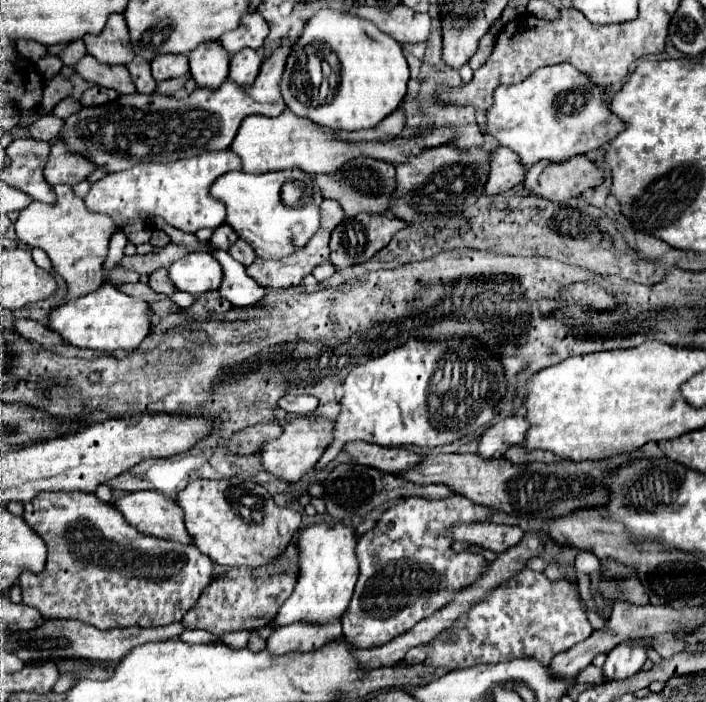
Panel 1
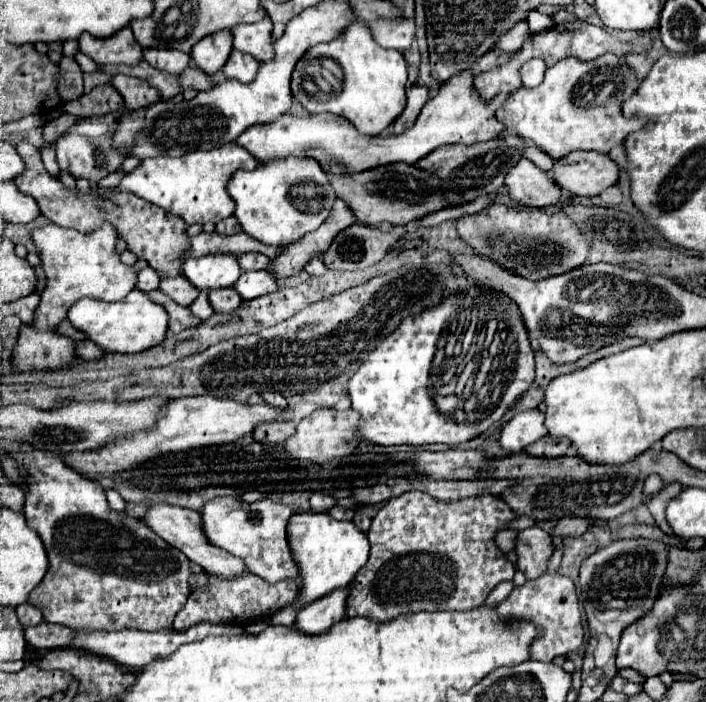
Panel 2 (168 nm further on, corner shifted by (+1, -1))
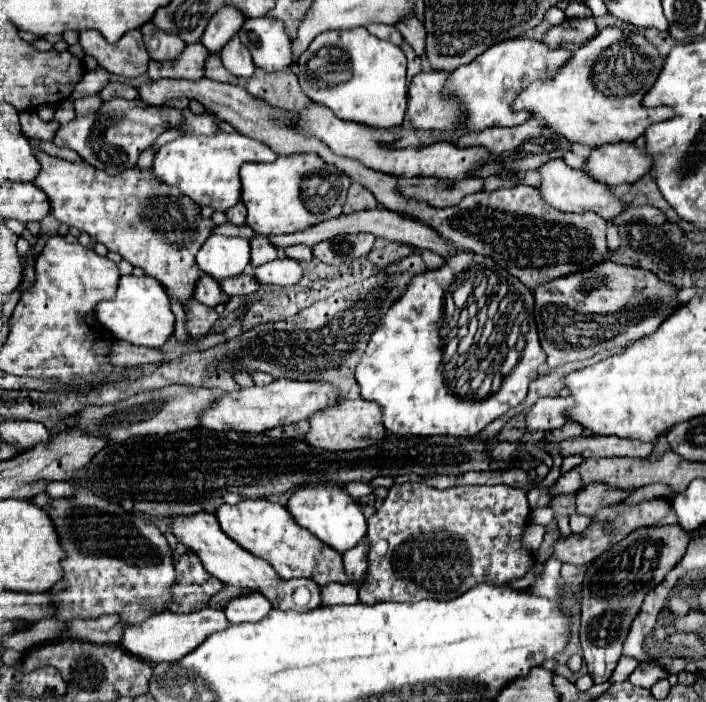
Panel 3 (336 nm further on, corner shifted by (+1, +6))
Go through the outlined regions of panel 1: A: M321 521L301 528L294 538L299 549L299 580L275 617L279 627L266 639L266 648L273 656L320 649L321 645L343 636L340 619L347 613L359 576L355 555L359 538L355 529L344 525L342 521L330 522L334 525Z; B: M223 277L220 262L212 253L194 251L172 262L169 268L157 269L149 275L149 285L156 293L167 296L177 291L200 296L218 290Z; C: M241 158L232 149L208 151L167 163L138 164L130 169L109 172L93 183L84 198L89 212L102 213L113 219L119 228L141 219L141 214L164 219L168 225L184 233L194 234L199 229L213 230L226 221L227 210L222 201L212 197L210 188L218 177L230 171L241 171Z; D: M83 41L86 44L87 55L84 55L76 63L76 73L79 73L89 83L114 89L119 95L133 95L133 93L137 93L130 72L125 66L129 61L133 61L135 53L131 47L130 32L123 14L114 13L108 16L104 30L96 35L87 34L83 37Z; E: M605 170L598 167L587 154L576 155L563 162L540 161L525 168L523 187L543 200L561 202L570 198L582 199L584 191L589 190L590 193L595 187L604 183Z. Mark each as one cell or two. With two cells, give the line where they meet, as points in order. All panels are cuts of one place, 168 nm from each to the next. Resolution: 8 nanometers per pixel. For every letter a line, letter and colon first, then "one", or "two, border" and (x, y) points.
A: two, border (339, 619), (332, 619), (326, 623), (295, 622), (279, 626)
B: two, border (167, 268), (168, 278), (177, 290)
C: one
D: two, border (87, 54), (91, 54), (99, 62), (107, 64), (121, 63), (124, 66)
E: one

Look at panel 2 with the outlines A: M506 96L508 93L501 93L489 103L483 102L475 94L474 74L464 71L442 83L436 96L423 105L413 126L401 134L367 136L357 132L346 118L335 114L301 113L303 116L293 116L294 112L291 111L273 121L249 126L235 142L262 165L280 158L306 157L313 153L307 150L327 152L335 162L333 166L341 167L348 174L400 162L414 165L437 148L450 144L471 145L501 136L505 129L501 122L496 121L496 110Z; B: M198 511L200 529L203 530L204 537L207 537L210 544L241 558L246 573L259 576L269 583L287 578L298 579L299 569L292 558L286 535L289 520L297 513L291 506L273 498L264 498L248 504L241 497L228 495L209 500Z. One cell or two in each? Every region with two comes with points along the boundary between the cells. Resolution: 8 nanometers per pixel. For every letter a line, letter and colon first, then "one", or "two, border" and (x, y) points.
A: one
B: one

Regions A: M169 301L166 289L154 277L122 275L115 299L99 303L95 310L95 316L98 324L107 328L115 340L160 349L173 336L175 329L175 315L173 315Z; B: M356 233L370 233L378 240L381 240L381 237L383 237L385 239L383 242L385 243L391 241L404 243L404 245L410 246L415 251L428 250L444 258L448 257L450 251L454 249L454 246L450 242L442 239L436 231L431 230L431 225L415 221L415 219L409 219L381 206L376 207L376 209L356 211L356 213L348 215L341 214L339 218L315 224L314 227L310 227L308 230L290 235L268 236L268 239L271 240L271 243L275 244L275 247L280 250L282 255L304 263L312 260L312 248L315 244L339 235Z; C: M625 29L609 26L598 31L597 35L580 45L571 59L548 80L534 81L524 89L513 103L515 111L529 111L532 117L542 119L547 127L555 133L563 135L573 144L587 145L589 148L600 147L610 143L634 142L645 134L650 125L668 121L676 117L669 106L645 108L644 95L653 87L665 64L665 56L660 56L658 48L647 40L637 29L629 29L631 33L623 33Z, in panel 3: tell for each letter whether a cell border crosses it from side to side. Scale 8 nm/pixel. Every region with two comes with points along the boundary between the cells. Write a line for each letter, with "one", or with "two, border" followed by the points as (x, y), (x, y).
A: one
B: two, border (311, 248), (306, 244), (296, 243), (289, 245), (282, 253)
C: one

